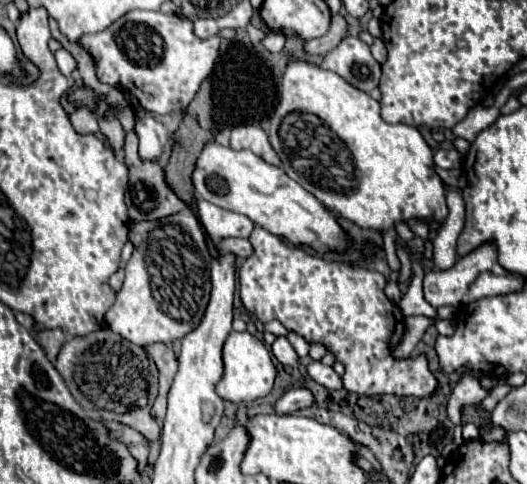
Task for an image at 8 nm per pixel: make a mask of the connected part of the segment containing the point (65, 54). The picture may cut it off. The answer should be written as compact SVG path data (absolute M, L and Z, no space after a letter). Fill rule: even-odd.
M59 49L57 53L55 53L55 59L57 59L57 65L59 65L59 71L63 73L63 75L73 75L75 73L75 69L77 69L77 61L75 61L75 57L67 51L67 49Z

